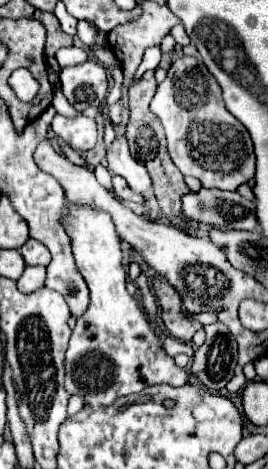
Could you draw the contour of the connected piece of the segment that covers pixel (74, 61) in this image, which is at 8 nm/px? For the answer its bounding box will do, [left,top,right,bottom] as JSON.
[56,47,88,67]

